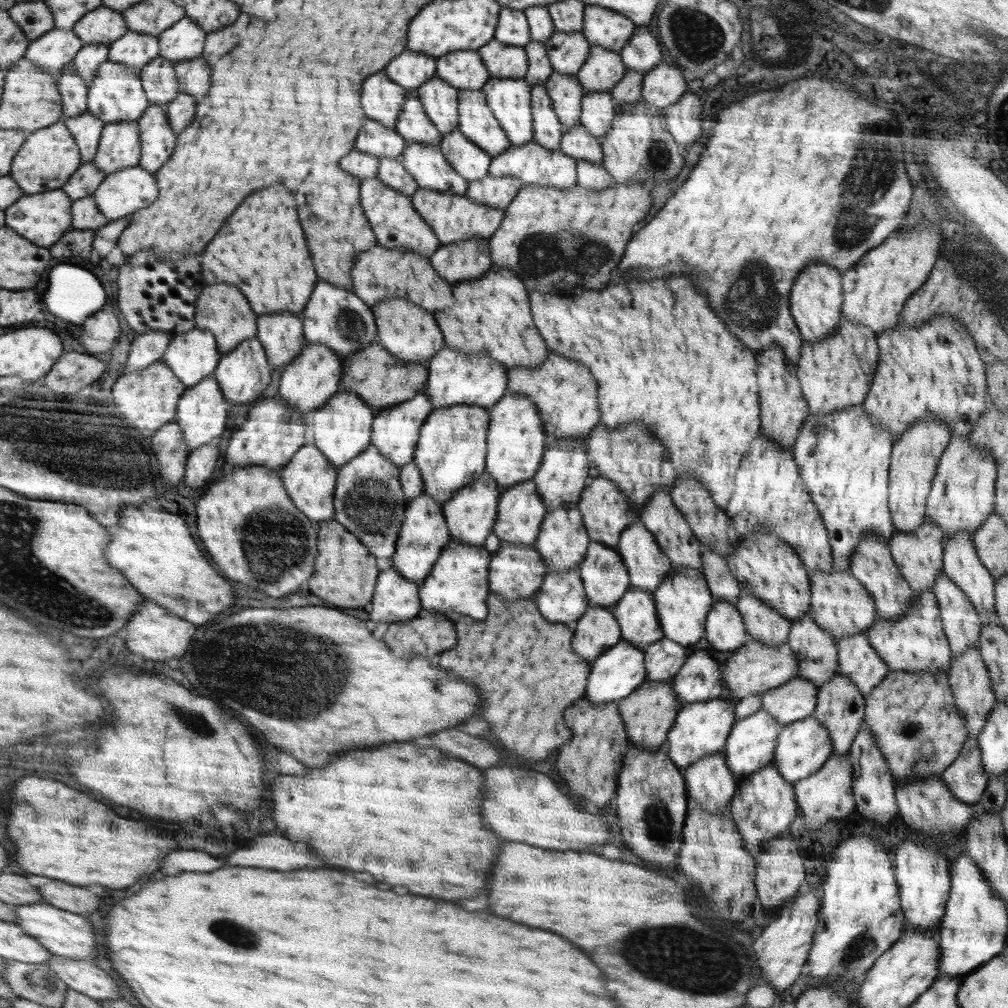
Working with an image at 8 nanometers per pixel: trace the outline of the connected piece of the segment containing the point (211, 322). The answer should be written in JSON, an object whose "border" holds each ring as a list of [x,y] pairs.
{"border":[[[232,284],[206,285],[196,301],[195,326],[211,331],[219,341],[220,352],[228,354],[256,334],[256,314],[250,310],[248,300]]]}

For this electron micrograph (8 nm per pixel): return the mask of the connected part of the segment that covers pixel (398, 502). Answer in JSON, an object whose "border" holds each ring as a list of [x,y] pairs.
{"border":[[[374,445],[362,454],[343,464],[339,470],[339,482],[335,487],[336,520],[355,534],[359,540],[372,548],[376,558],[391,558],[396,546],[398,532],[402,531],[402,520],[406,508],[406,497],[402,487],[399,468]]]}

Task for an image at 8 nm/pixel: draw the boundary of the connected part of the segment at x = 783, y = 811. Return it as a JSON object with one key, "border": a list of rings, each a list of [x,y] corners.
{"border":[[[774,762],[738,781],[738,790],[729,804],[730,817],[736,823],[747,851],[756,858],[763,851],[764,842],[788,833],[790,823],[797,816],[797,802],[793,785],[781,778]]]}

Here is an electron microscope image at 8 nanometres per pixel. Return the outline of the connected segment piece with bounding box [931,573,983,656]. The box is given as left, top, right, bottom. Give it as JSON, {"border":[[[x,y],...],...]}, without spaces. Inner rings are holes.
{"border":[[[944,573],[936,578],[931,590],[936,595],[940,621],[953,656],[962,655],[970,647],[978,647],[983,624],[968,596]]]}

